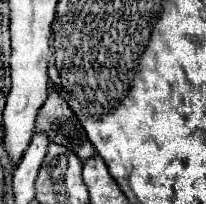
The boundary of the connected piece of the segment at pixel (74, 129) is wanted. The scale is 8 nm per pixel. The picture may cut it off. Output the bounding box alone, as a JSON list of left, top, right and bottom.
[35,88,97,160]

